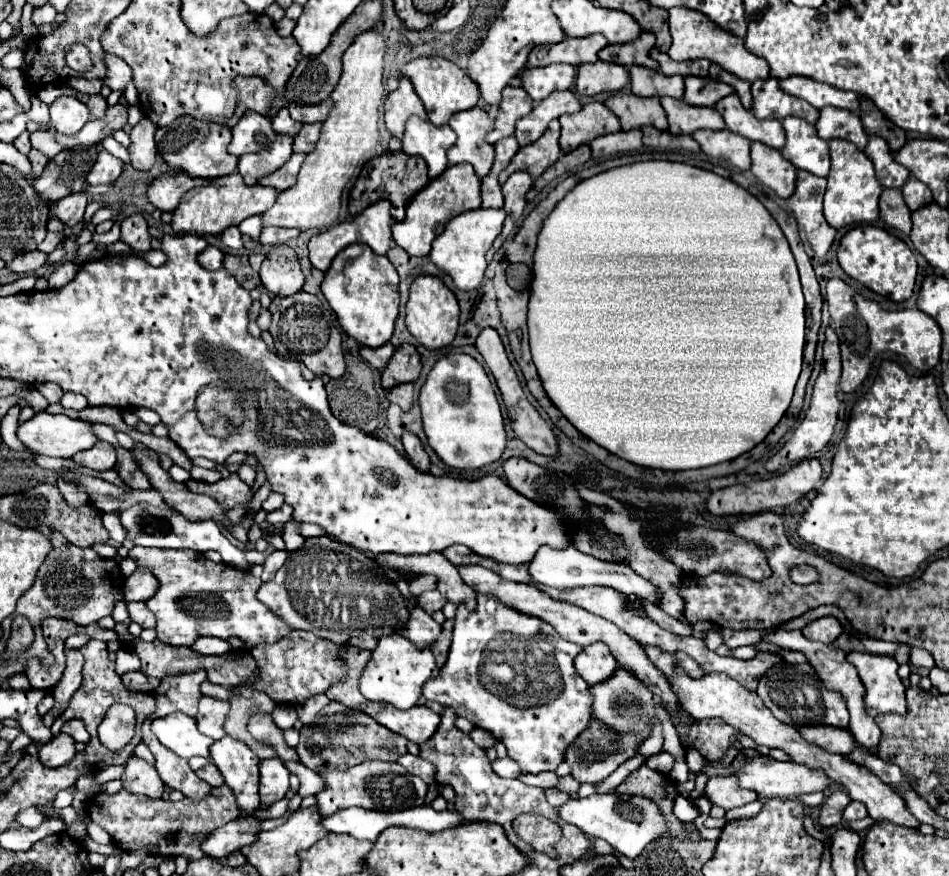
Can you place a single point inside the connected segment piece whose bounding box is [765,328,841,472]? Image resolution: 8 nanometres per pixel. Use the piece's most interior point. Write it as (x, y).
(815, 431)

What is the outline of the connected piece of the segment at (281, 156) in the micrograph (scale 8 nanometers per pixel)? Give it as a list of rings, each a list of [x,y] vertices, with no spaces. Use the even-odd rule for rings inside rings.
[[[277,136],[275,142],[255,154],[243,154],[237,164],[237,172],[243,176],[247,186],[255,186],[259,178],[273,174],[291,158],[291,144],[293,138]]]

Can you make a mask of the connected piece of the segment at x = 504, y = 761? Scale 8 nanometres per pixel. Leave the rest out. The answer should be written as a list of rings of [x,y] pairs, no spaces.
[[[509,756],[501,758],[501,760],[495,760],[493,762],[493,770],[499,772],[499,776],[503,776],[503,778],[517,778],[517,776],[521,776],[521,768]]]

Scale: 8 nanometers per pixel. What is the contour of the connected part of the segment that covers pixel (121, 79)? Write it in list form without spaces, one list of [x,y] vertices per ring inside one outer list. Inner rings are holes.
[[[107,54],[105,62],[107,62],[107,76],[105,76],[103,82],[105,82],[113,92],[115,92],[115,90],[123,92],[125,86],[127,86],[127,84],[131,82],[131,78],[133,78],[131,66],[129,66],[125,60],[121,60],[121,58],[113,56],[113,54]]]

